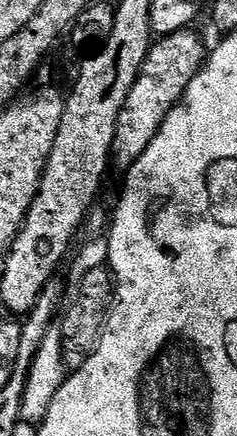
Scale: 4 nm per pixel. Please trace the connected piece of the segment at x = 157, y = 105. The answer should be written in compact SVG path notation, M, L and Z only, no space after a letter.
M192 29L180 30L174 34L166 34L160 40L154 41L145 57L143 68L131 88L127 104L119 116L119 124L115 128L112 161L122 168L134 166L147 152L151 140L159 132L167 116L181 103L181 98L187 92L191 80L201 71L207 57L207 46L199 35L193 34Z

